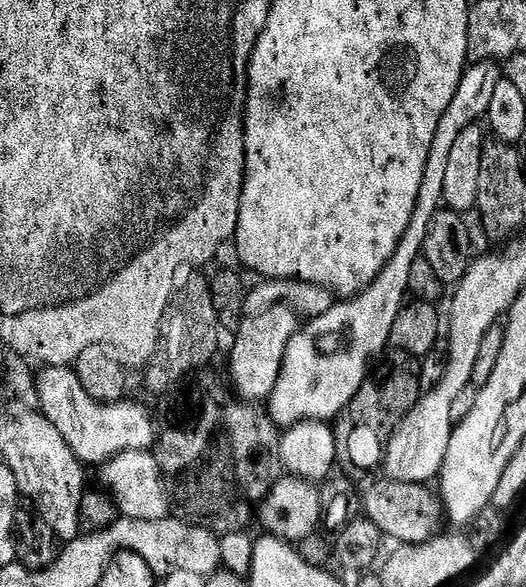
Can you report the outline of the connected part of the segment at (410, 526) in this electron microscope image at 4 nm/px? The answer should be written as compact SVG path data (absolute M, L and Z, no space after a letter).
M389 478L374 483L364 494L362 504L363 513L373 524L380 530L381 535L394 539L399 545L417 546L419 543L428 542L430 539L437 537L441 531L440 524L444 522L443 503L439 495L432 489L428 490L423 483L416 482L398 482Z

